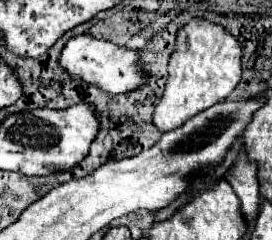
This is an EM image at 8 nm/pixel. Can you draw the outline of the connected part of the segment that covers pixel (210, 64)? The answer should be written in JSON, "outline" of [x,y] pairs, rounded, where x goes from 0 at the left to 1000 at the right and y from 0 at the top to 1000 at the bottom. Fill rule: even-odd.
{"outline":[[[706,83],[684,100],[647,158],[647,208],[618,267],[618,342],[588,425],[566,450],[559,508],[588,550],[640,542],[728,467],[787,442],[838,408],[838,392],[875,358],[890,317],[890,200],[875,167],[838,142],[816,108],[765,83]]]}

